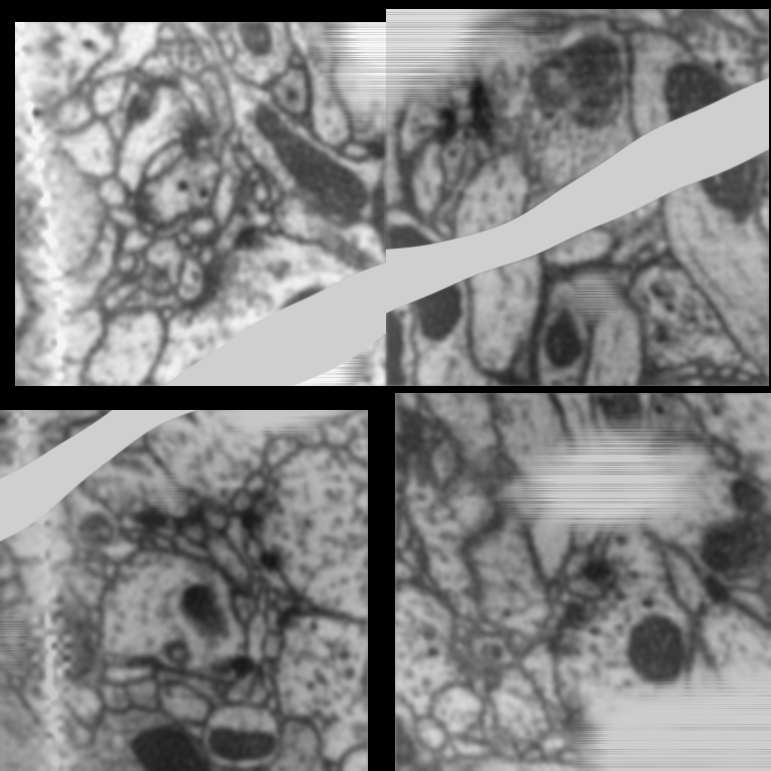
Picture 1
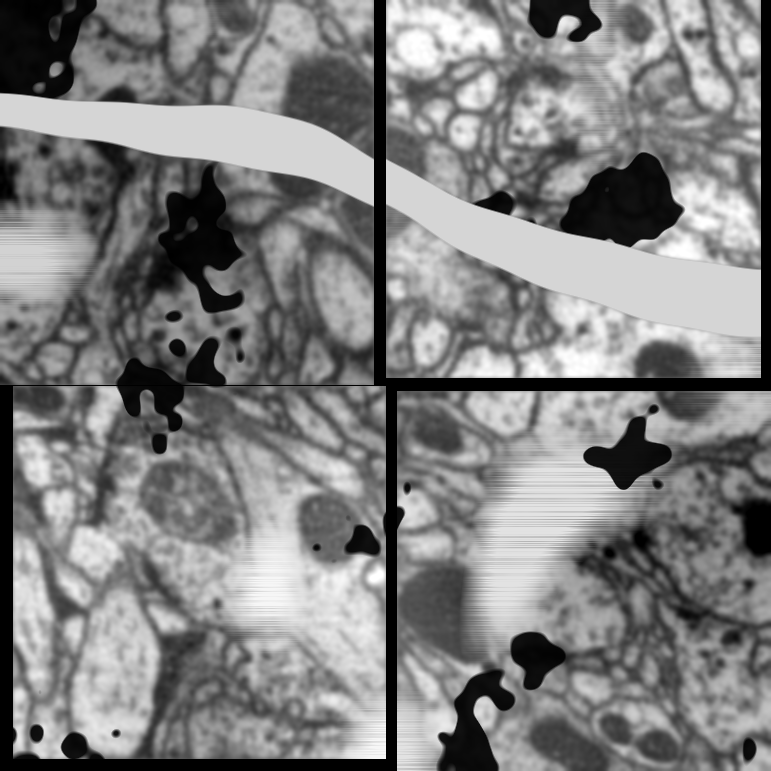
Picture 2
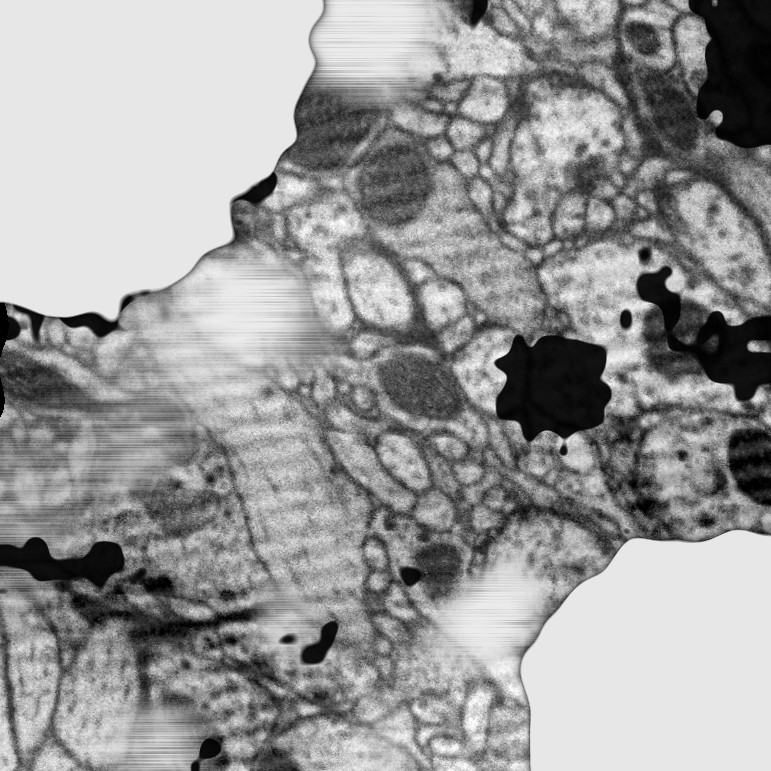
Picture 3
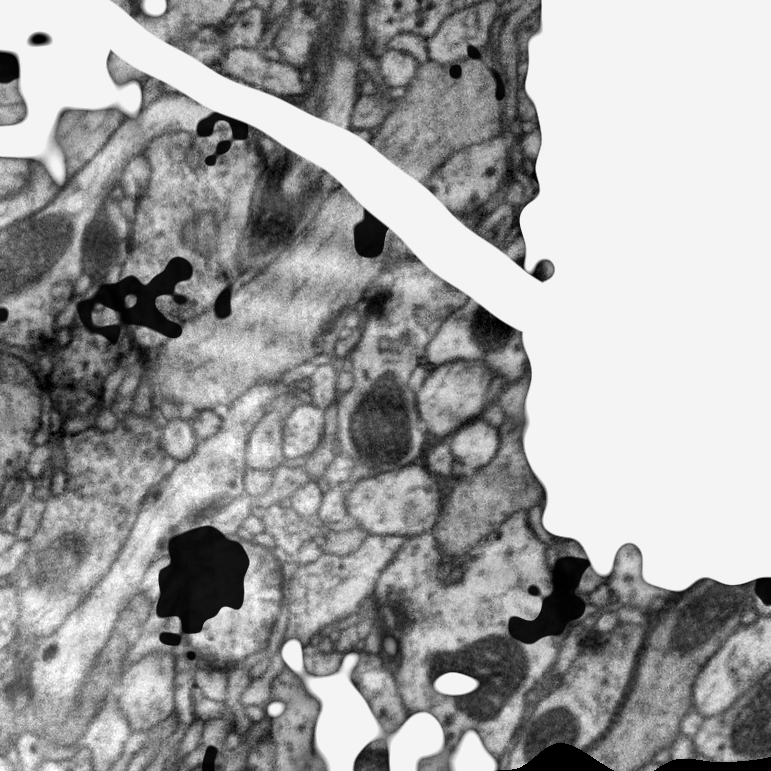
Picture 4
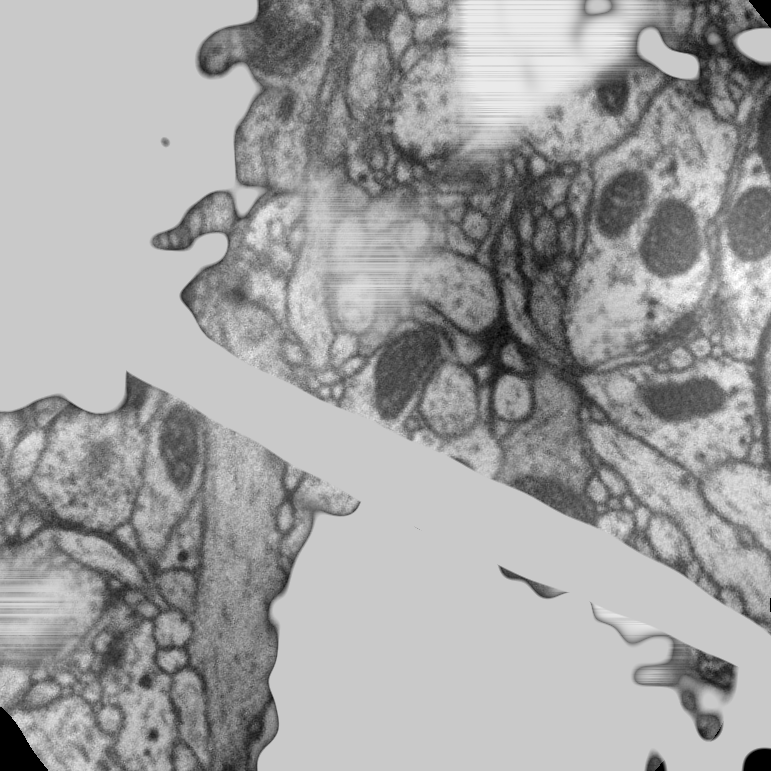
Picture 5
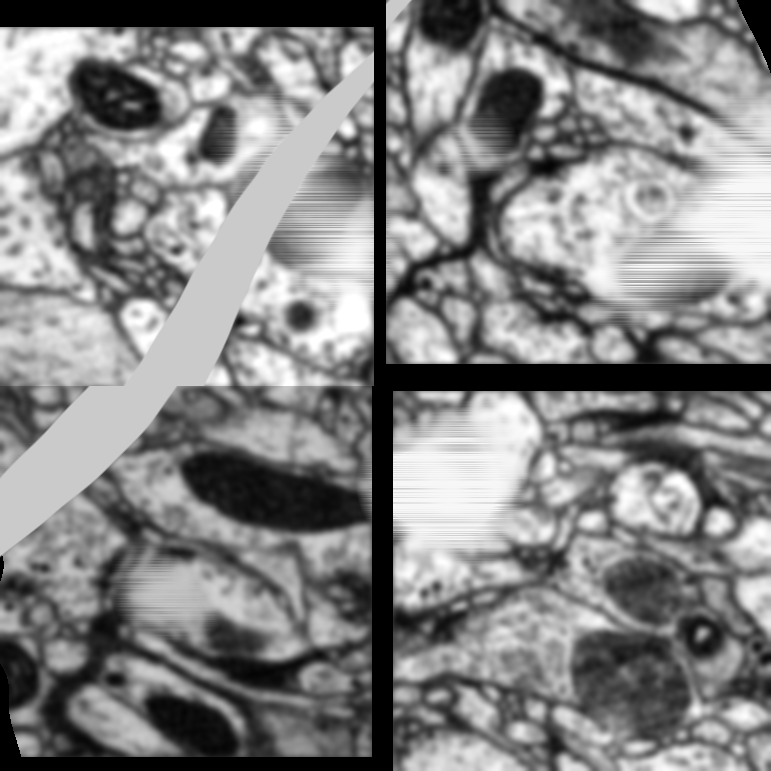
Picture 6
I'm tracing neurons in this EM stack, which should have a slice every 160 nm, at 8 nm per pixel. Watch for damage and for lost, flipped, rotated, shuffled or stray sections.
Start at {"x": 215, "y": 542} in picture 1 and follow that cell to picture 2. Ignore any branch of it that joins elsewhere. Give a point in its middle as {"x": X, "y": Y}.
{"x": 640, "y": 599}

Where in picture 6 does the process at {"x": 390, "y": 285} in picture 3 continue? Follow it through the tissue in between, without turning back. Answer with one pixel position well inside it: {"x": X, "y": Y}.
{"x": 421, "y": 341}

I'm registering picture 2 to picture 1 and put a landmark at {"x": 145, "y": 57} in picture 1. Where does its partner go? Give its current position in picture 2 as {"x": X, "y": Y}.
{"x": 518, "y": 54}

